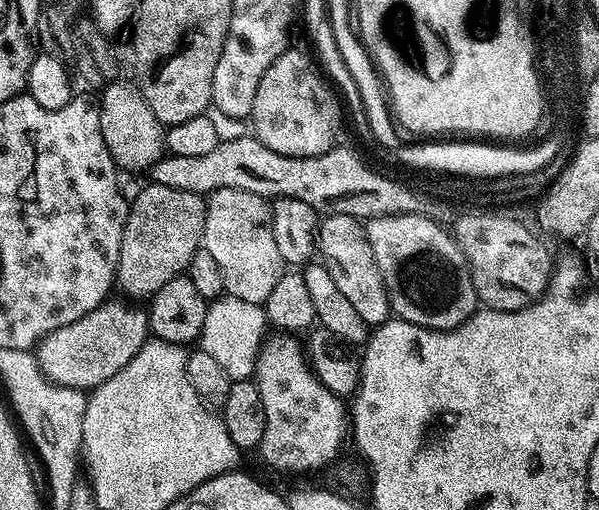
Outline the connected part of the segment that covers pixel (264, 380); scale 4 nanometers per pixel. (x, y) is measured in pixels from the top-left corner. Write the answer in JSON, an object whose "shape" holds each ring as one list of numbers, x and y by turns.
{"shape":[[273,337,262,345,255,371,265,417,259,455,267,465,291,474,301,474,304,470,324,471,338,457,337,449,347,438,346,403,318,381,296,337]]}

